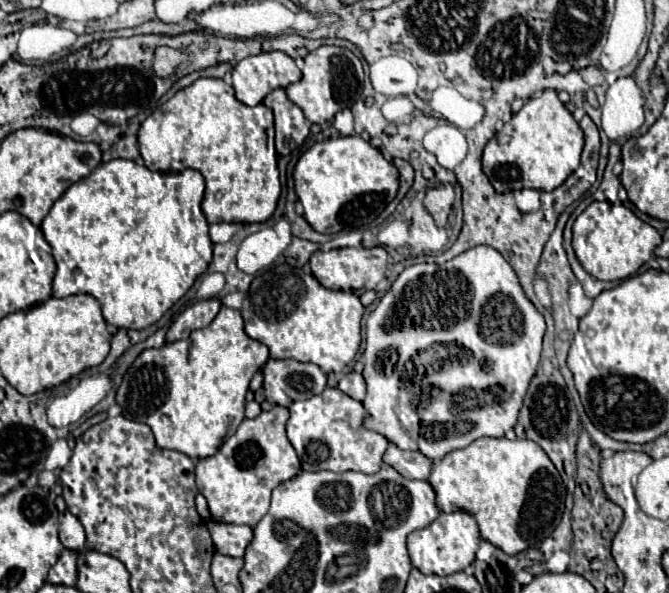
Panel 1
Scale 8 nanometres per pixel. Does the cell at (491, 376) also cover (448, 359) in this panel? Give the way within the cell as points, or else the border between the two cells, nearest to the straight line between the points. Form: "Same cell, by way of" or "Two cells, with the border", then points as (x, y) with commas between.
Same cell, by way of (466, 379)

